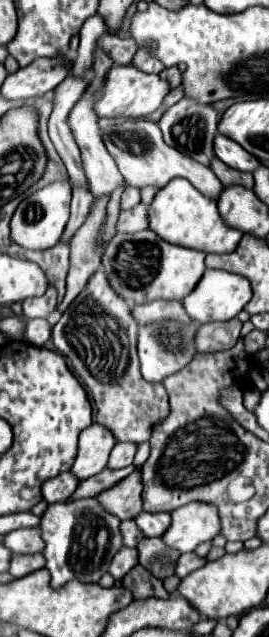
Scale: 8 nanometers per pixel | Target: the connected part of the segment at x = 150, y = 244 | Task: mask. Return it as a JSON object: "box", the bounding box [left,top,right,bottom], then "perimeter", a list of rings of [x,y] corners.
{"box":[103,230,205,304],"perimeter":[[[151,230],[135,234],[115,234],[103,254],[103,268],[115,292],[129,304],[145,304],[151,300],[183,300],[201,280],[205,272],[205,254],[181,246],[173,246]]]}

